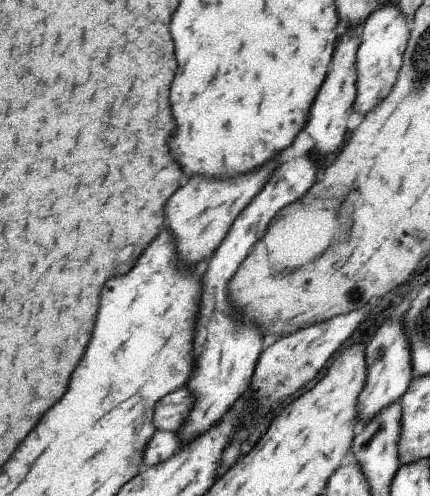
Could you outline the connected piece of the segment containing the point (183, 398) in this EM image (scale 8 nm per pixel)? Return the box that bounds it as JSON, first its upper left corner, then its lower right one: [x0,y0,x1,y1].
[152,388,194,432]

